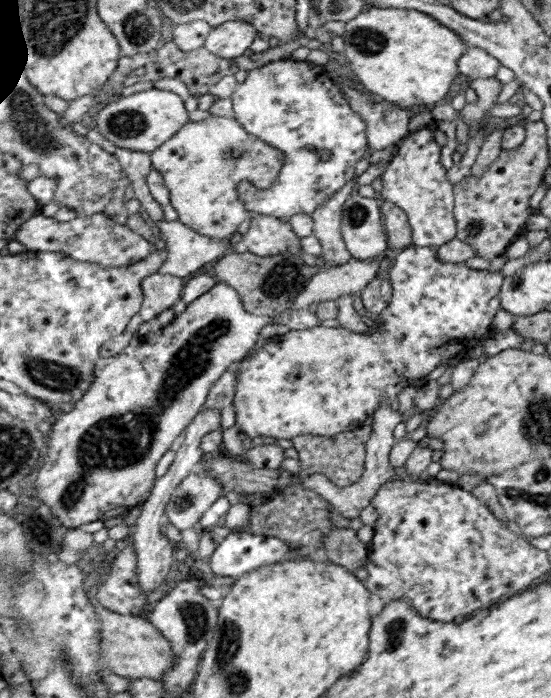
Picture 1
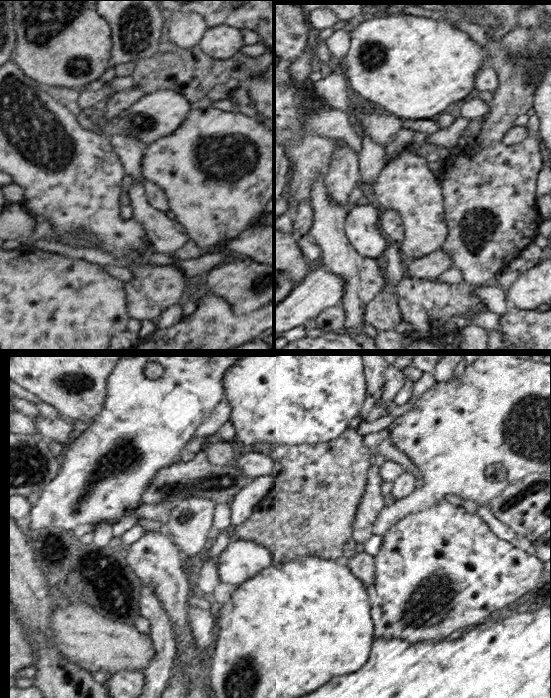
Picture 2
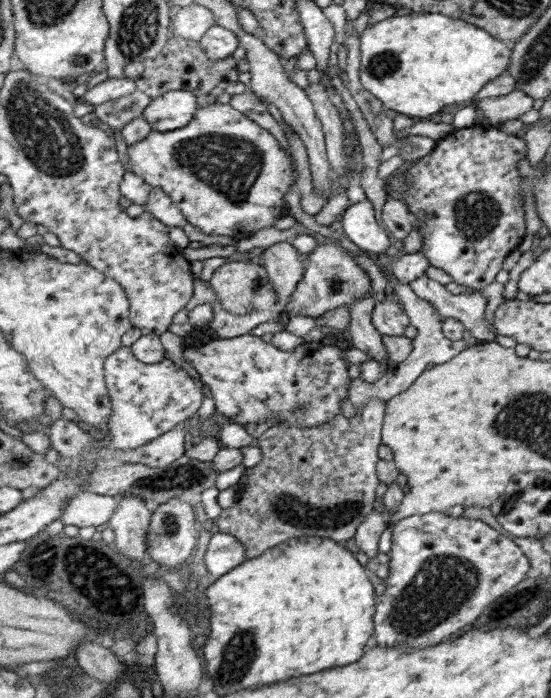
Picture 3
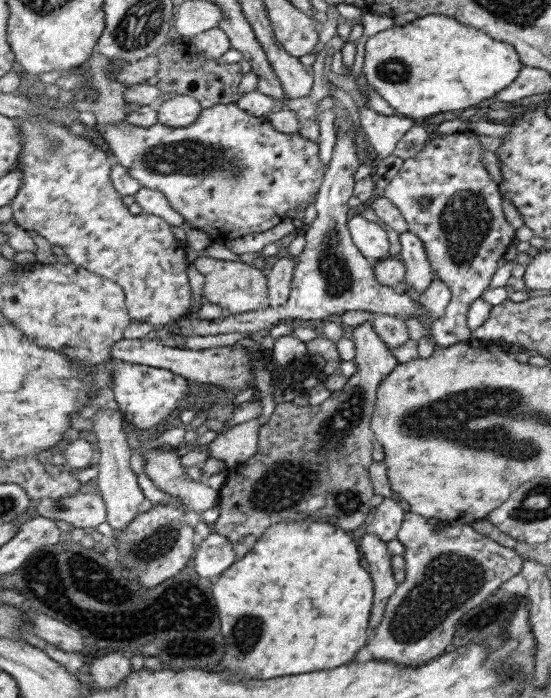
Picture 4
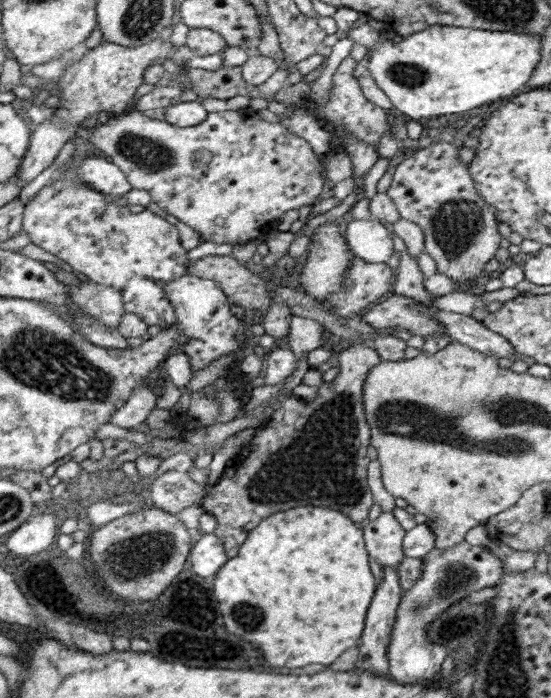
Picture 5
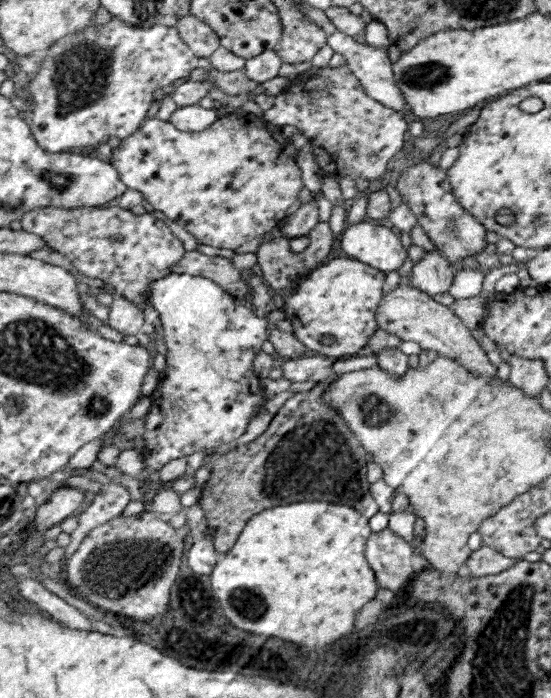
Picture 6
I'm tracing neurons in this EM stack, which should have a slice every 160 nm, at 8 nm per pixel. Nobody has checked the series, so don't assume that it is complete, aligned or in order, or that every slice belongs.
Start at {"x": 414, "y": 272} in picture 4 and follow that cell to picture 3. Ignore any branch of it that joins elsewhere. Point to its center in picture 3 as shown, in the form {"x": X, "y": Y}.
{"x": 469, "y": 308}

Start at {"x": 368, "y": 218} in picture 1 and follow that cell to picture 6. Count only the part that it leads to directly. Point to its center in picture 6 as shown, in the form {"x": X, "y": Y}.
{"x": 378, "y": 247}

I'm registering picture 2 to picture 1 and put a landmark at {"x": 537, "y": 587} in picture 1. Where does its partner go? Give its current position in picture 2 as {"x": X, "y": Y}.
{"x": 536, "y": 594}

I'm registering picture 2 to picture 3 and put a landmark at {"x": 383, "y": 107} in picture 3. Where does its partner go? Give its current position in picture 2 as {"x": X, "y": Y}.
{"x": 383, "y": 112}

